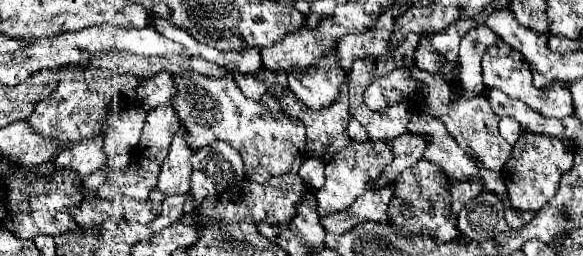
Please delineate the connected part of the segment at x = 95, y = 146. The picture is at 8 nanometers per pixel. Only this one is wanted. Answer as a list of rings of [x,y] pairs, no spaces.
[[[104,135],[98,137],[90,137],[88,141],[82,141],[80,145],[62,149],[58,153],[58,157],[54,159],[54,165],[60,169],[76,169],[80,173],[80,177],[84,177],[86,173],[94,173],[96,169],[100,169],[100,165],[106,161],[104,157]]]

